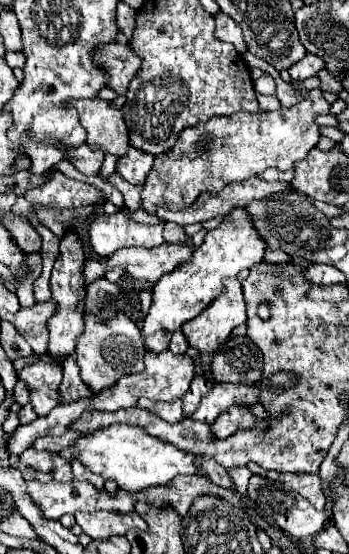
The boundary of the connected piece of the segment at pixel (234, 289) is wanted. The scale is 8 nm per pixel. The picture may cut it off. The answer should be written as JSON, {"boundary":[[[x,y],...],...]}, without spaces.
{"boundary":[[[228,278],[226,280],[226,292],[216,298],[198,318],[186,322],[182,326],[182,334],[186,336],[186,342],[190,348],[196,348],[200,354],[214,354],[230,336],[230,332],[246,322],[246,302],[242,296],[242,286],[238,278]]]}

